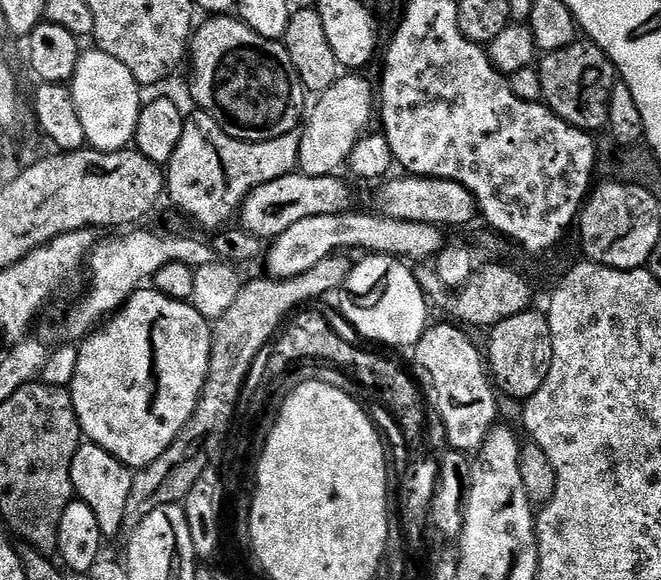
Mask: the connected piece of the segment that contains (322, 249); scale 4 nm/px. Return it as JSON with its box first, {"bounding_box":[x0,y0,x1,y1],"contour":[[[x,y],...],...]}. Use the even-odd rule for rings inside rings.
{"bounding_box":[266,210,446,280],"contour":[[[348,210],[346,212],[338,212],[336,214],[328,214],[326,216],[305,218],[302,222],[297,222],[294,226],[290,226],[285,233],[278,236],[276,239],[273,239],[271,243],[267,245],[266,248],[266,261],[268,260],[268,272],[269,277],[285,280],[286,278],[294,278],[298,274],[306,274],[306,270],[314,270],[314,266],[318,266],[318,262],[322,262],[328,256],[335,255],[341,250],[348,250],[344,248],[362,248],[362,252],[366,254],[379,254],[381,256],[394,256],[401,258],[402,260],[408,262],[428,262],[433,259],[446,244],[446,238],[444,238],[445,233],[441,229],[437,228],[435,224],[423,224],[422,222],[406,222],[405,220],[399,220],[398,218],[390,218],[389,216],[382,216],[379,214],[373,214],[371,211],[356,213],[355,210]]]}

